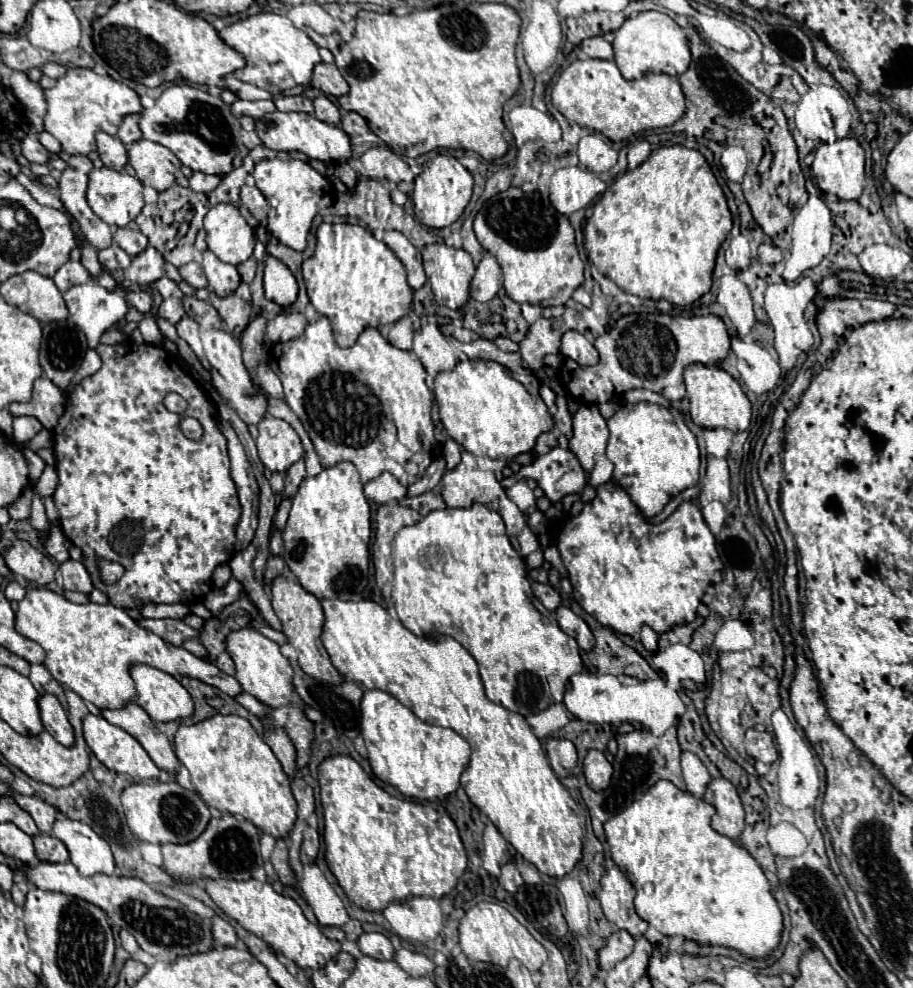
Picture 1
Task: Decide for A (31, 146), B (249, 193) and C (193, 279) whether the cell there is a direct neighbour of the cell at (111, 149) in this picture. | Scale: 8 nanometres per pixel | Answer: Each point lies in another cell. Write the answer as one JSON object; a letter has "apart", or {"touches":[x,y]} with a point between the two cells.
{"A":"apart","B":"apart","C":"apart"}

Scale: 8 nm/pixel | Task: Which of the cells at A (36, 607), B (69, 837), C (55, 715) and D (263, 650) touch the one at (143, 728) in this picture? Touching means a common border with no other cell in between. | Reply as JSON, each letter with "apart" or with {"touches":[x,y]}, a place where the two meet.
{"A":{"touches":[118,707]},"B":"apart","C":"apart","D":"apart"}

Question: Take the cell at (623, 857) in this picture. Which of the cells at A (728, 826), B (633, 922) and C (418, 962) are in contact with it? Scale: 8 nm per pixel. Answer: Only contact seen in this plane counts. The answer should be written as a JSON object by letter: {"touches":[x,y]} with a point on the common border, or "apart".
{"A":{"touches":[712,817]},"B":{"touches":[634,894]},"C":"apart"}

